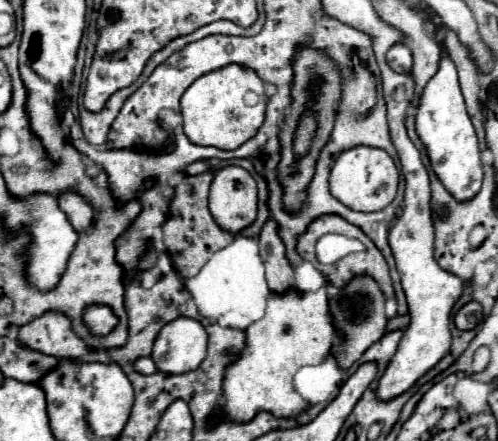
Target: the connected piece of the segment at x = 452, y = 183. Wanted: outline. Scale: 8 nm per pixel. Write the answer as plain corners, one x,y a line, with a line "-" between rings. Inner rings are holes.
442,49
440,65
436,75
426,83
424,93
420,97
418,113
416,113
416,133
420,141
424,143
430,165
442,185
458,199
466,201
468,197
474,197
480,191
482,185
482,163
480,163
480,147
476,139
474,125
466,113
464,97
460,93
456,67
450,59
450,55

